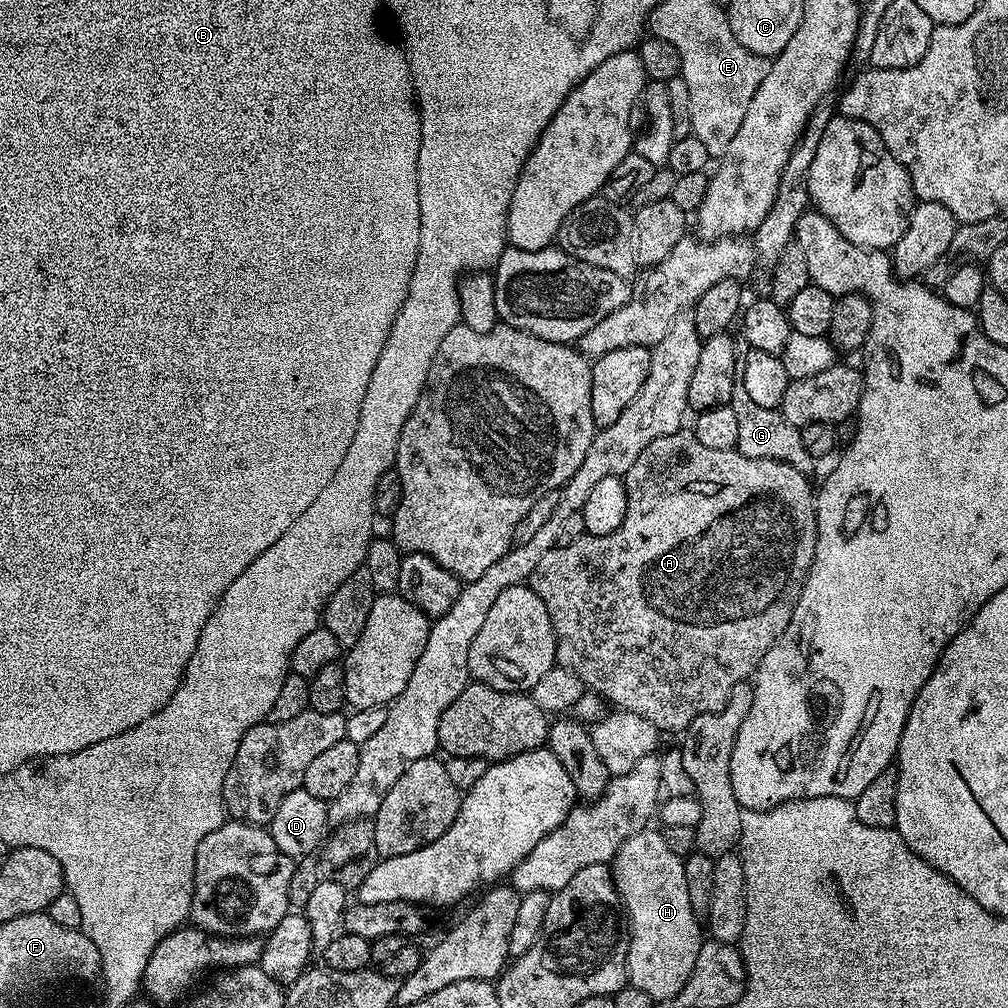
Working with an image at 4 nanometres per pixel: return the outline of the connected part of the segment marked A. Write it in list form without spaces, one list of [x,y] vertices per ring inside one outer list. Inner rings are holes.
[[[688,430],[666,434],[666,438],[654,438],[654,442],[650,442],[650,446],[638,454],[638,462],[630,466],[622,479],[628,487],[628,513],[622,526],[618,526],[614,534],[585,534],[574,542],[552,548],[550,554],[545,554],[542,562],[534,566],[530,587],[538,598],[542,598],[546,614],[550,614],[556,635],[556,663],[559,667],[574,670],[574,674],[582,678],[585,689],[604,697],[613,709],[642,714],[642,718],[654,722],[661,733],[683,733],[690,722],[694,722],[694,718],[722,710],[730,698],[730,690],[755,673],[762,658],[766,658],[766,650],[770,650],[786,626],[790,626],[794,606],[802,594],[802,586],[816,553],[816,492],[814,484],[812,488],[808,481],[809,477],[786,462],[770,458],[746,458],[746,454],[737,452],[735,448],[710,450],[710,446],[702,446],[696,435]]]

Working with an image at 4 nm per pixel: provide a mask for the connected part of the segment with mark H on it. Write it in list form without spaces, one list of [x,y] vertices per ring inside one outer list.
[[[645,830],[634,834],[622,845],[611,861],[612,881],[626,913],[628,930],[628,984],[644,990],[655,1001],[674,998],[690,978],[702,943],[702,924],[690,910],[690,894],[686,890],[684,860],[666,847],[659,831]]]

